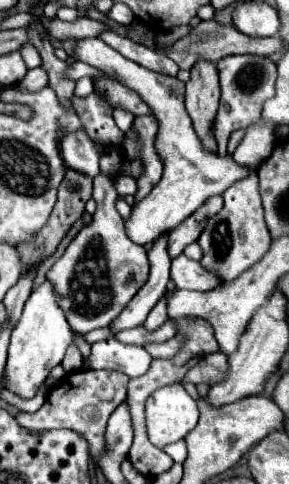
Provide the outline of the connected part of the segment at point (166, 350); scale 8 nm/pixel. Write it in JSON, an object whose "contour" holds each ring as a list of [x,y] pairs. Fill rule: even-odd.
{"contour":[[[172,338],[165,342],[165,344],[147,344],[147,352],[153,356],[153,358],[167,358],[167,356],[173,356],[177,350],[179,350],[179,342],[177,338]]]}

